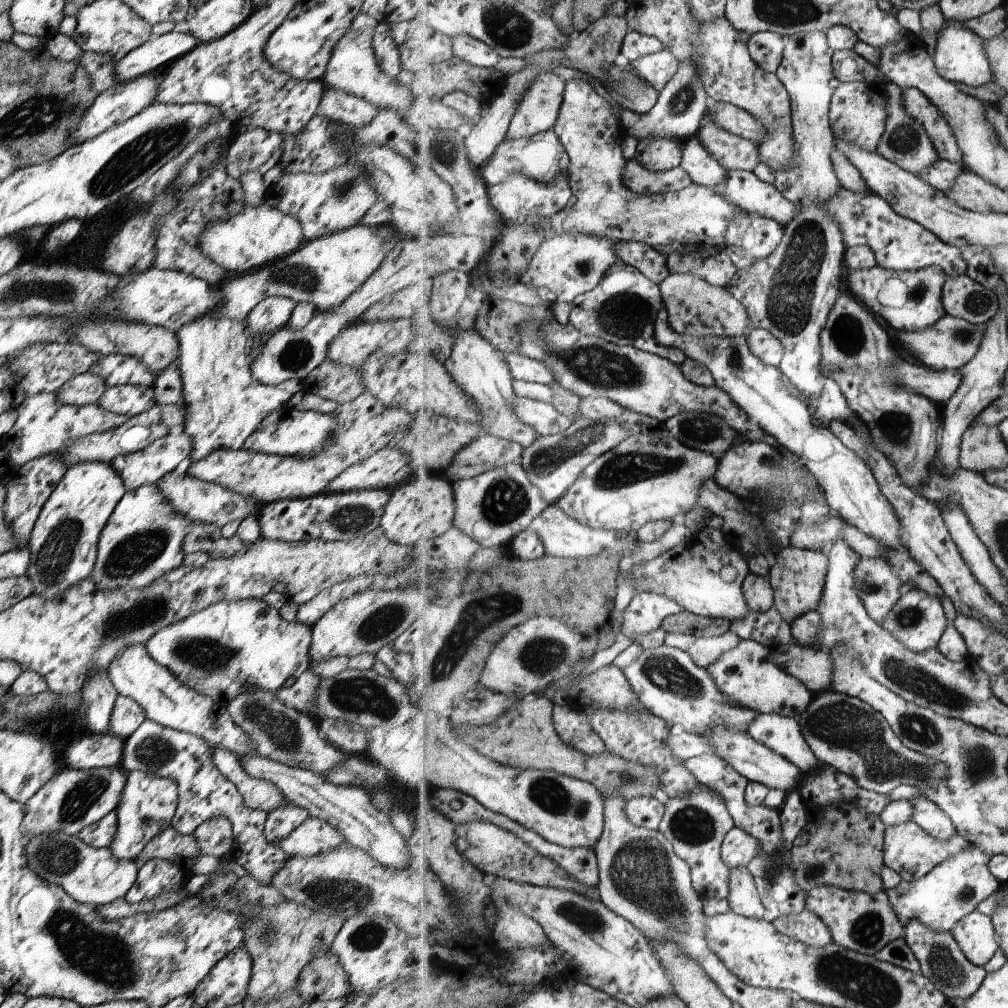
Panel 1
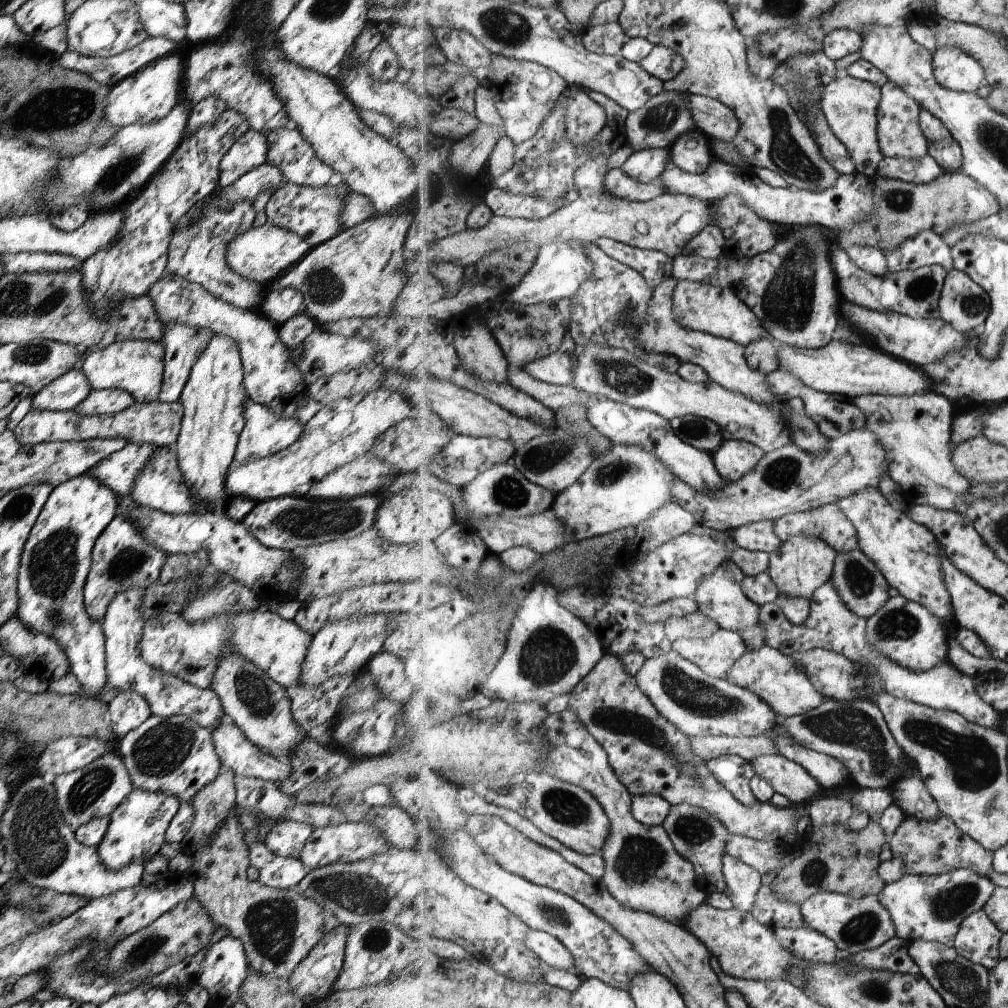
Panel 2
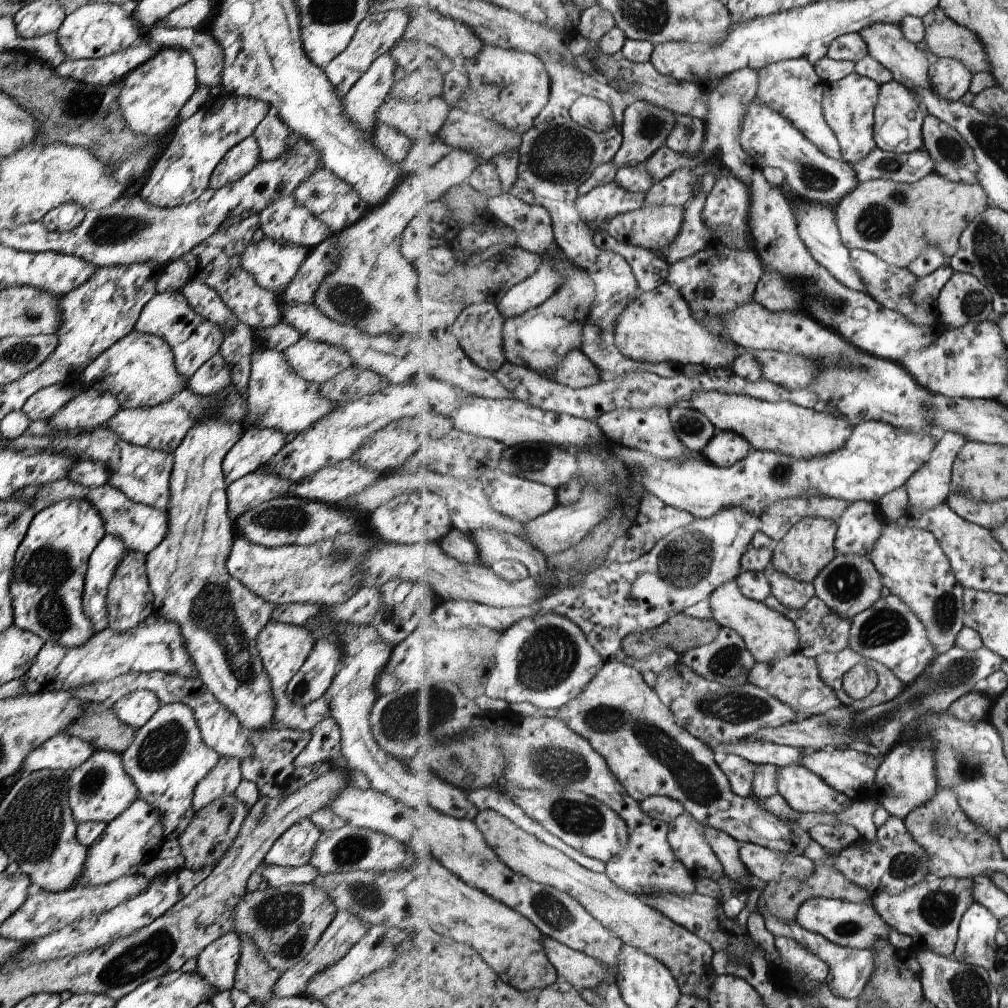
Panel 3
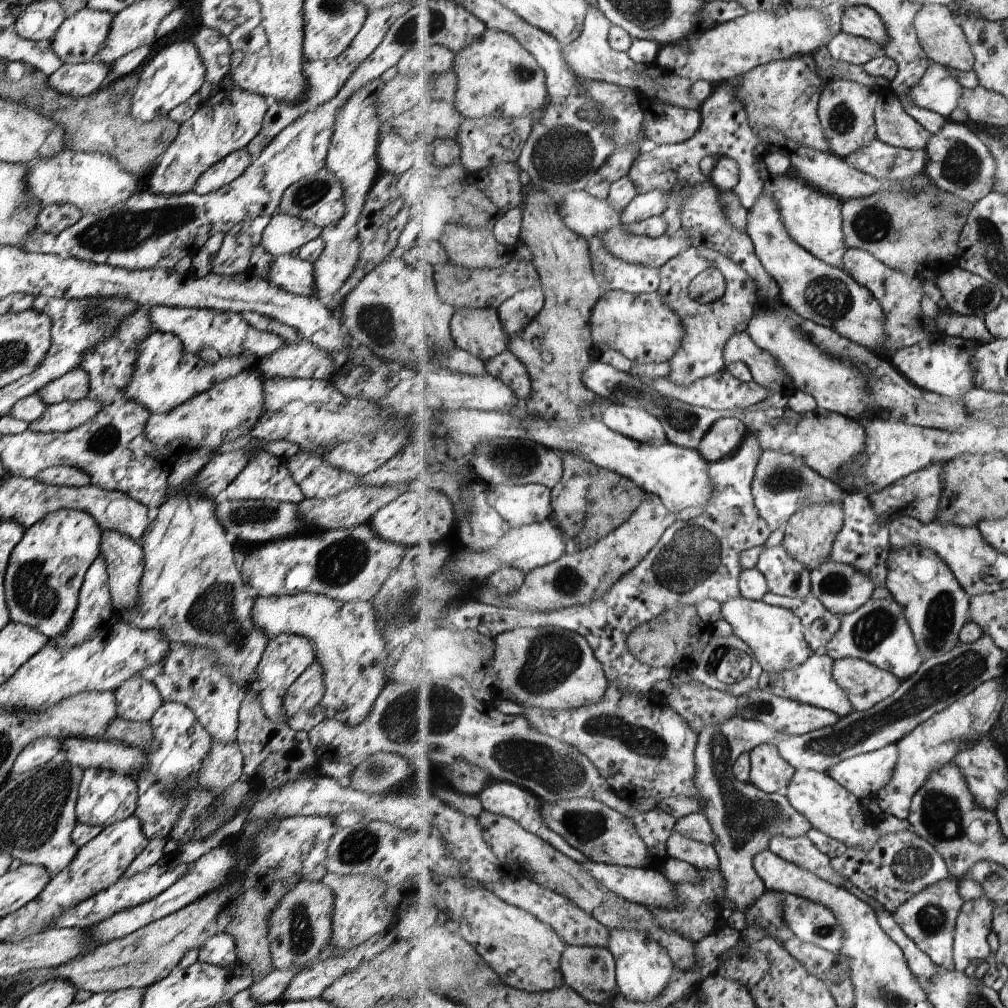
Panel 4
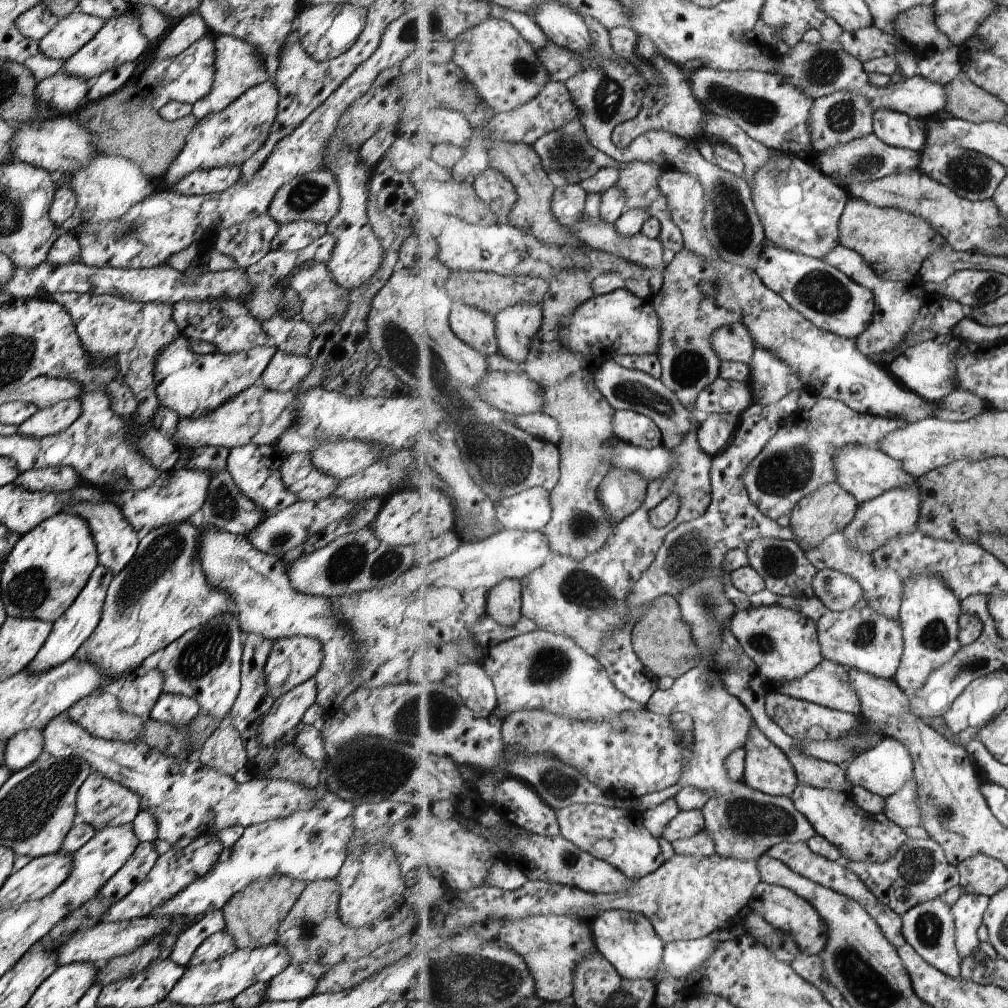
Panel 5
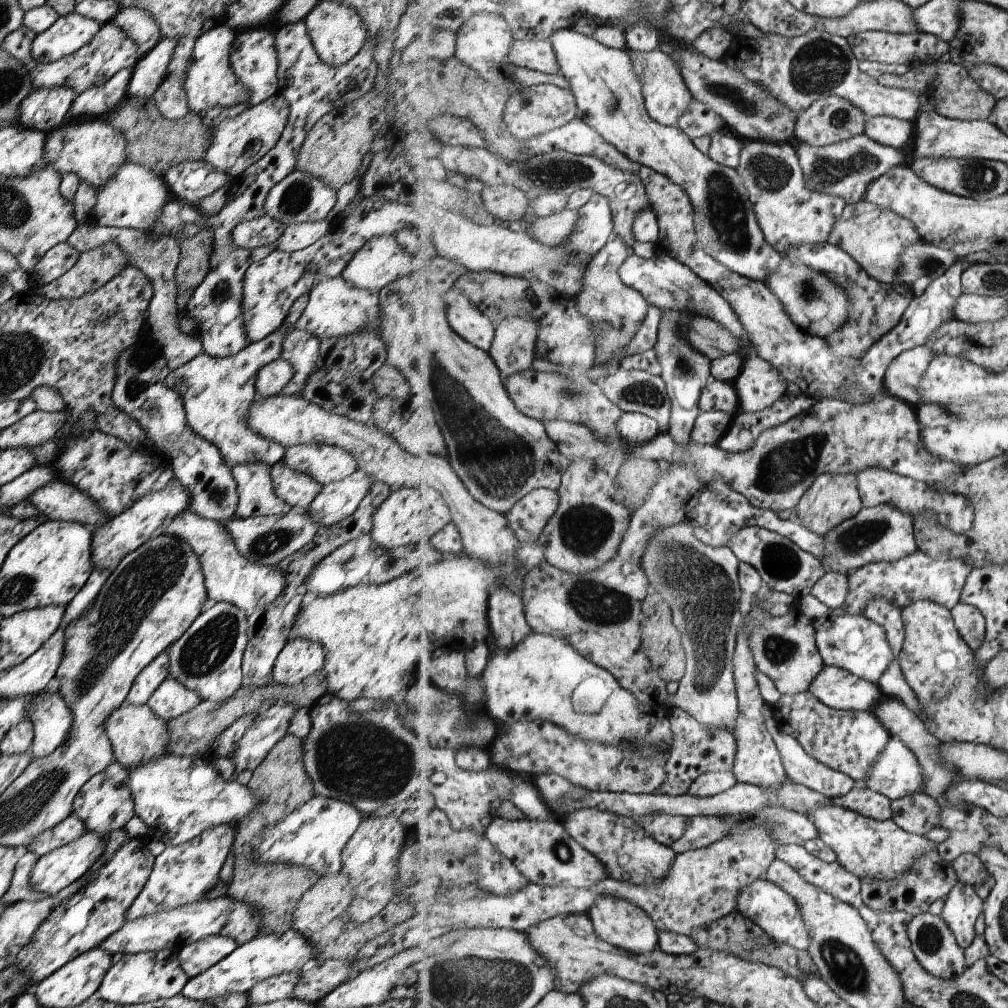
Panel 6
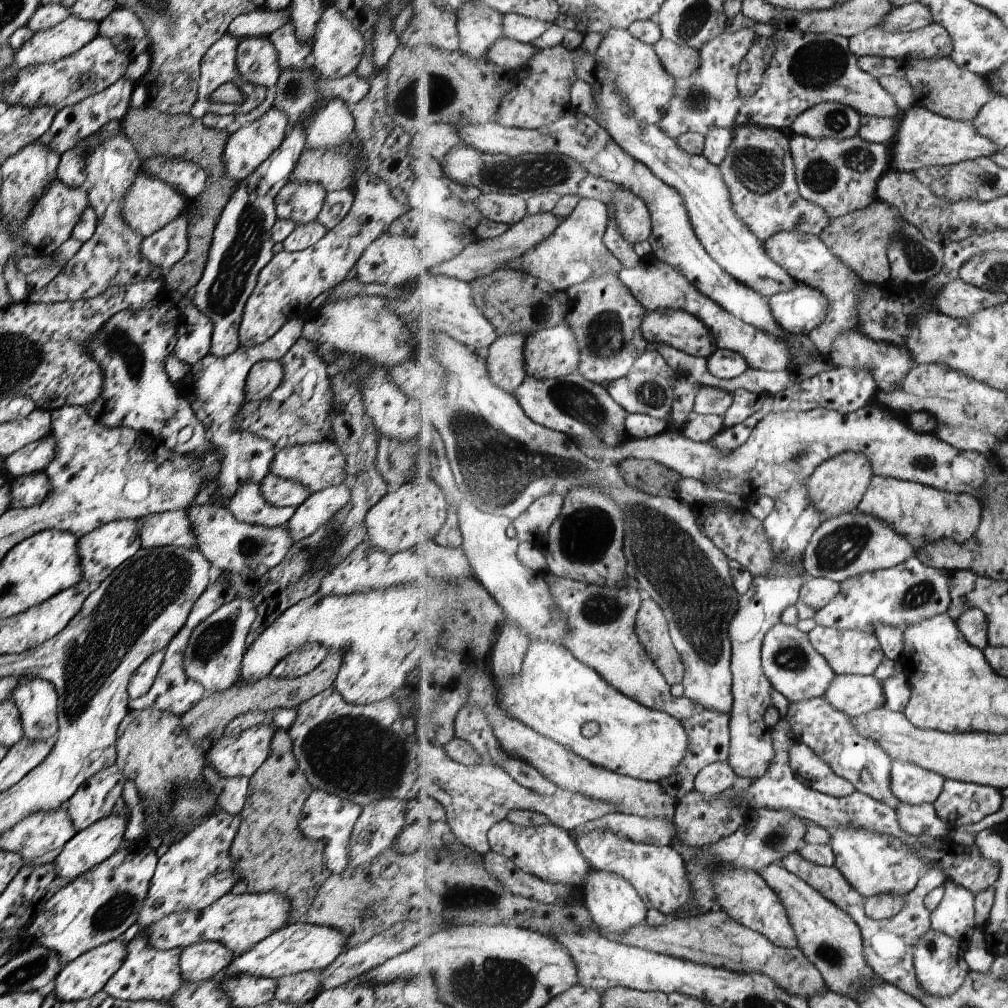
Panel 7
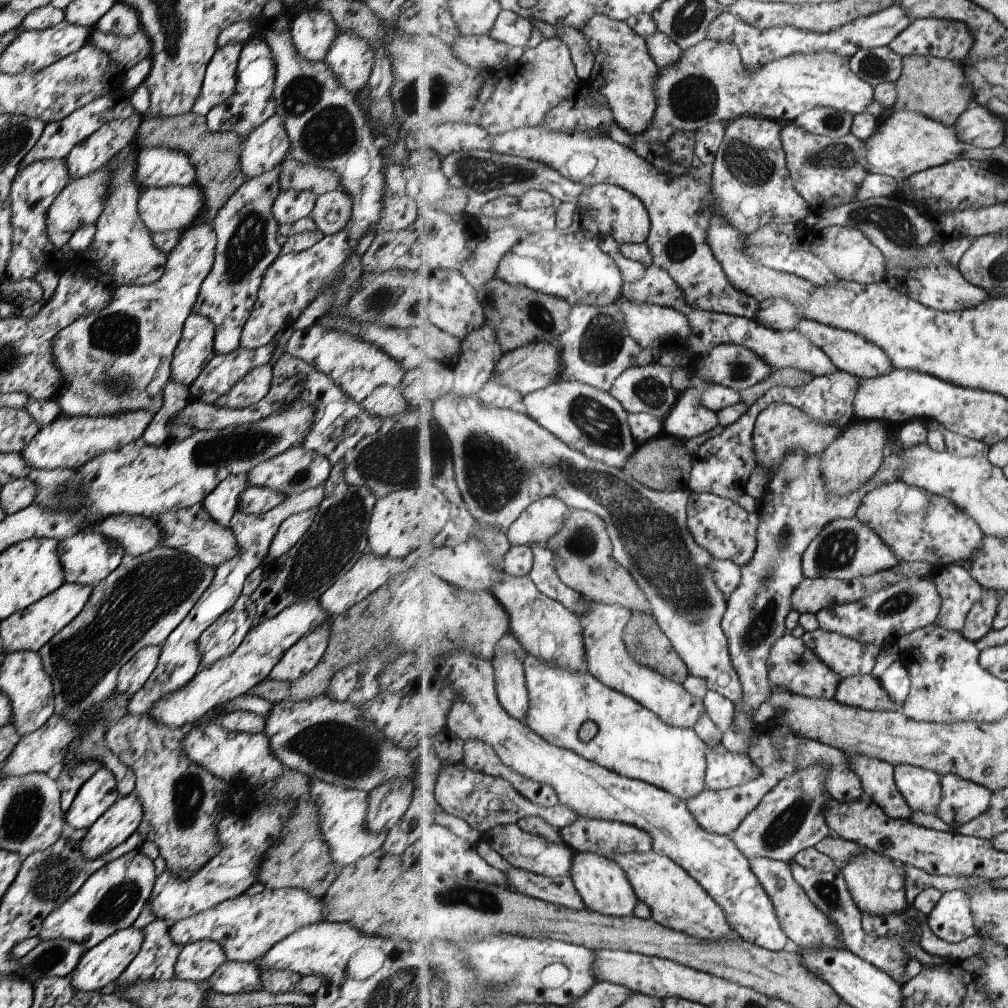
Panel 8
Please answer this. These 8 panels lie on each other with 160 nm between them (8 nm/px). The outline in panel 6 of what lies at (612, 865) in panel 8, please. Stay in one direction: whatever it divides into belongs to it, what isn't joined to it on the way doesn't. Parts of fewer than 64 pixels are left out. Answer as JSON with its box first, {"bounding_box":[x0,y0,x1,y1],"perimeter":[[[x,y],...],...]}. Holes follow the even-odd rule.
{"bounding_box":[588,896,659,954],"perimeter":[[[609,896],[595,904],[588,914],[591,914],[591,921],[595,924],[599,938],[627,954],[647,954],[659,948],[659,927],[641,906],[631,900]]]}

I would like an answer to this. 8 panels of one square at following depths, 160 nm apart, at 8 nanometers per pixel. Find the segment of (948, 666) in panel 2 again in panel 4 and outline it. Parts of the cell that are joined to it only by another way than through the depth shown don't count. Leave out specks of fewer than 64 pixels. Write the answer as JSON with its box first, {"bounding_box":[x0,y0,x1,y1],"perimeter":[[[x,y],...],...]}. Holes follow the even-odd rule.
{"bounding_box":[764,592,842,653],"perimeter":[[[769,592],[764,602],[793,610],[801,618],[807,643],[815,653],[827,652],[831,638],[841,630],[842,616],[829,611],[814,595],[791,598]]]}

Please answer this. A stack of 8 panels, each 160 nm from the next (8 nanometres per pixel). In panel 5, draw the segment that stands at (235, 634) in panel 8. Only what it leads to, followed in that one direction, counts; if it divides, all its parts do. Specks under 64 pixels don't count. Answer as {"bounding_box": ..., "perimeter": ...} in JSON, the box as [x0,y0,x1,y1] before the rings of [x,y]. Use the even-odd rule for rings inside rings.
{"bounding_box":[155,611,243,725],"perimeter":[[[231,611],[217,614],[209,622],[187,630],[165,649],[155,668],[159,670],[163,683],[162,693],[192,697],[200,713],[207,714],[223,725],[240,690],[240,659],[243,633],[238,620]]]}

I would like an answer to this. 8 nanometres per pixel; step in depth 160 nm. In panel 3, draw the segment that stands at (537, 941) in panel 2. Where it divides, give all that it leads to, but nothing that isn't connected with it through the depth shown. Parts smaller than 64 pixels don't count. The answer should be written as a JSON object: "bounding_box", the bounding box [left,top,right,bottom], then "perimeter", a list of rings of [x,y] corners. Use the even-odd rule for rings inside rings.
{"bounding_box":[544,937,615,990],"perimeter":[[[546,937],[544,945],[547,957],[557,970],[557,977],[564,977],[565,982],[575,986],[577,990],[595,990],[599,982],[615,983],[613,970],[605,968],[599,960],[550,937]]]}

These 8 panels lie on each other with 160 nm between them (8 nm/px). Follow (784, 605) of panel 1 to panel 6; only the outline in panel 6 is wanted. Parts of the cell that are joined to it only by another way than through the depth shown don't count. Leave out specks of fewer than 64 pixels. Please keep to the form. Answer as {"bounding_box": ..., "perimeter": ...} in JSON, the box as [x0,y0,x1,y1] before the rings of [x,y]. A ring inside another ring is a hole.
{"bounding_box":[797,473,863,535],"perimeter":[[[857,473],[823,474],[801,498],[797,506],[798,521],[817,535],[827,535],[843,522],[855,518],[863,508],[862,496],[857,486]]]}

